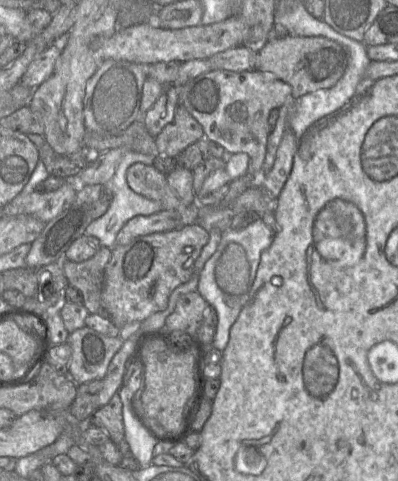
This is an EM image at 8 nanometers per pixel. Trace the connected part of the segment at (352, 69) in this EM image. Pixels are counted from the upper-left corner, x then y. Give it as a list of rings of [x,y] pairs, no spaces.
[[[367,45],[362,50],[351,52],[351,61],[342,78],[331,88],[307,93],[294,100],[290,129],[296,139],[319,119],[339,110],[355,95],[358,83],[365,75],[371,60],[367,55]]]

